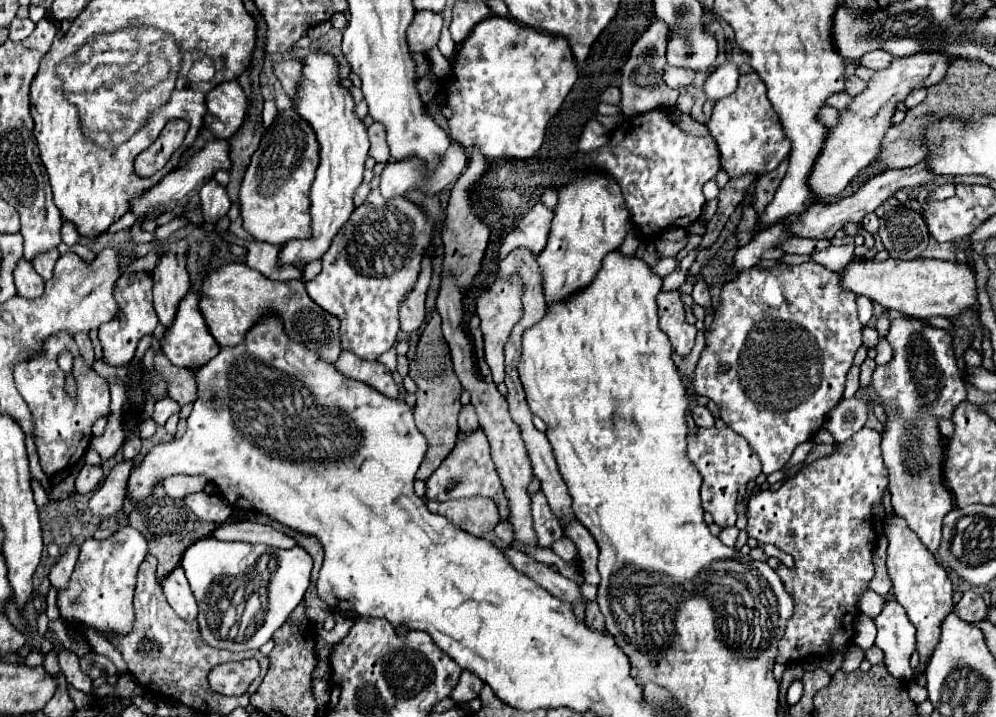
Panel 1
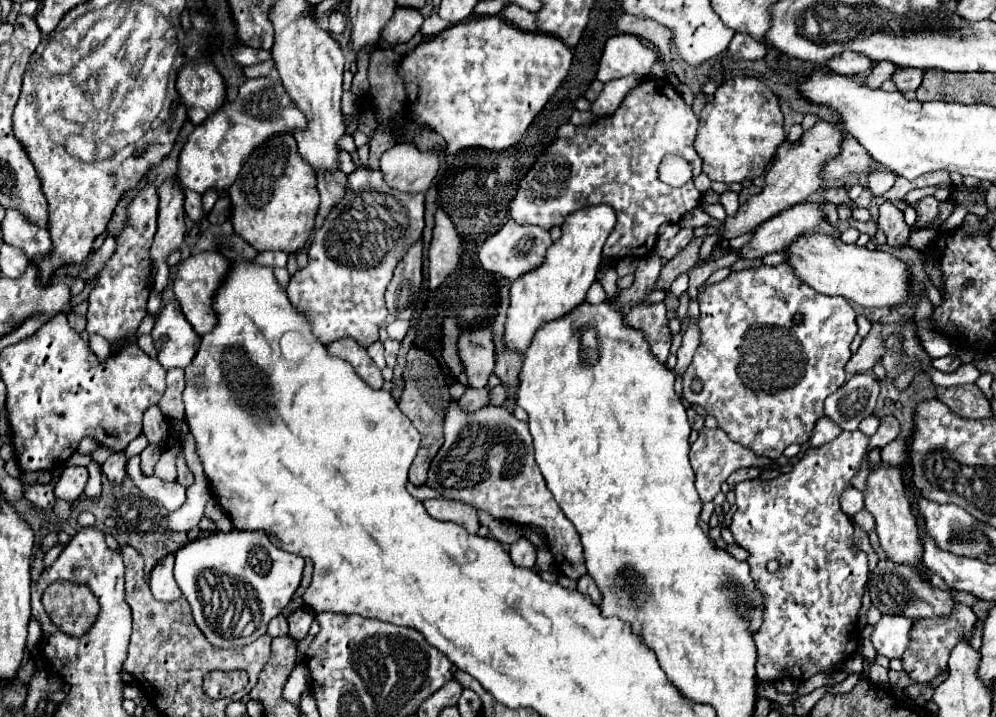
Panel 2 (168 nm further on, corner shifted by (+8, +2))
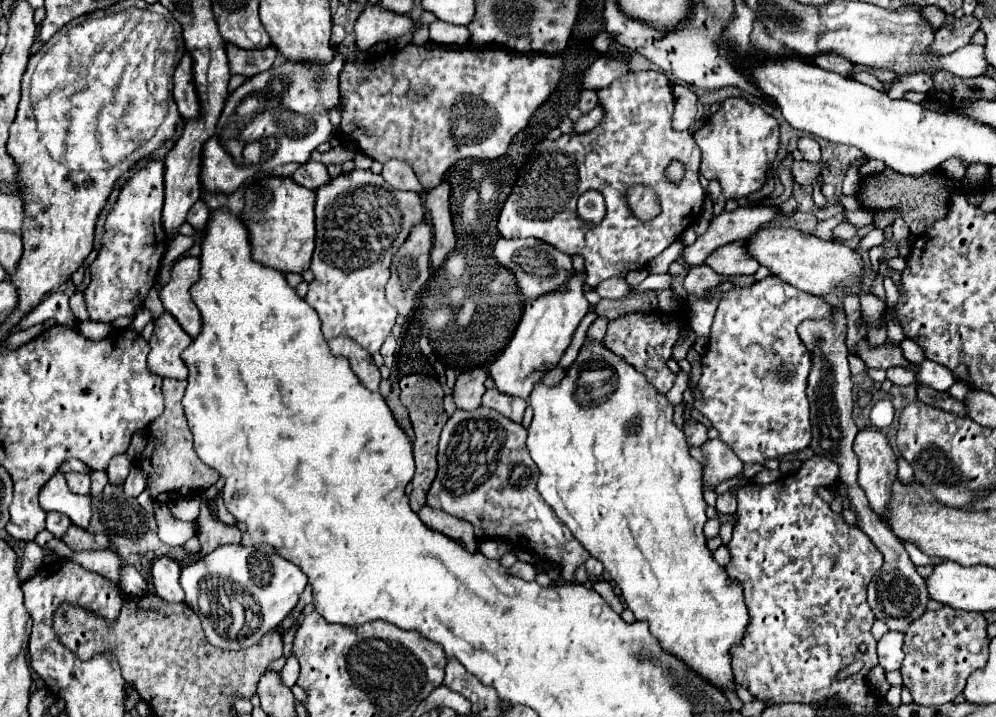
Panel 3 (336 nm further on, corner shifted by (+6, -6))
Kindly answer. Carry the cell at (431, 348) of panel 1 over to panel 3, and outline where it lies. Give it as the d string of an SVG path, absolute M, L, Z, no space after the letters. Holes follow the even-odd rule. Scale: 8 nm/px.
M407 374L401 378L399 382L401 394L399 400L403 402L403 406L409 410L409 418L413 424L413 432L415 432L415 442L413 442L413 456L417 462L417 470L413 476L413 492L409 496L409 504L413 508L413 512L419 512L425 506L425 498L427 498L427 490L431 488L431 482L435 480L437 474L437 442L439 442L439 432L443 428L443 424L447 422L447 414L443 410L443 390L439 386L439 382L431 376L425 374Z

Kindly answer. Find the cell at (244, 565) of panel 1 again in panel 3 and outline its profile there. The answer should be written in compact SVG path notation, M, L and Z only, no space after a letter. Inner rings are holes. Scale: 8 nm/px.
M269 544L219 546L181 572L185 602L199 614L207 640L223 650L241 650L257 644L295 608L305 586L307 576L301 568L281 558Z

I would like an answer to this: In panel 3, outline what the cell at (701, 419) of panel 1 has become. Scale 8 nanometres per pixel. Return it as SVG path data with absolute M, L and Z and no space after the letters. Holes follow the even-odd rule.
M687 420L683 424L683 432L687 436L687 444L689 446L701 448L707 442L707 428L701 422L697 422L697 420Z

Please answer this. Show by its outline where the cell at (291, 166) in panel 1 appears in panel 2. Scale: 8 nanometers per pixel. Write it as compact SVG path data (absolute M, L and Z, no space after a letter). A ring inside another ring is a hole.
M281 132L263 142L245 160L237 180L229 188L231 224L235 234L245 238L255 250L299 250L311 228L319 208L317 176L297 152L293 134Z

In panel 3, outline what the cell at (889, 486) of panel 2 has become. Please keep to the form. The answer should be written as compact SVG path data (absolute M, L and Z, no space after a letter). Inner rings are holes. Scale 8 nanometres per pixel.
M875 428L859 430L855 438L855 454L859 456L859 484L863 486L871 508L883 518L891 498L891 484L897 480L897 458L885 432Z

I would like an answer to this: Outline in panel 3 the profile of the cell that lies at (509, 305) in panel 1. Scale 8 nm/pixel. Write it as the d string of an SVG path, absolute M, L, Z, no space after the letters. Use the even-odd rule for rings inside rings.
M471 368L463 370L457 376L455 388L453 388L453 398L457 408L461 410L475 410L481 406L481 396L485 392L485 382L487 380L487 370L485 368Z

